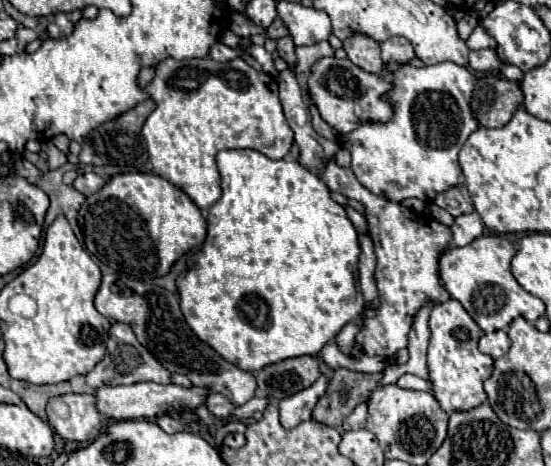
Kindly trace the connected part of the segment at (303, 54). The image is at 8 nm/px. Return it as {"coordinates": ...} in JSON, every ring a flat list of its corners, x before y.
{"coordinates":[[321,41,321,43,313,43,313,45,303,45,303,47,295,47,295,55,297,55,297,63,295,63,295,73,301,77,305,73,309,73,311,65,319,59,319,57,327,57,327,55,333,55,335,49,327,43,327,41]]}

